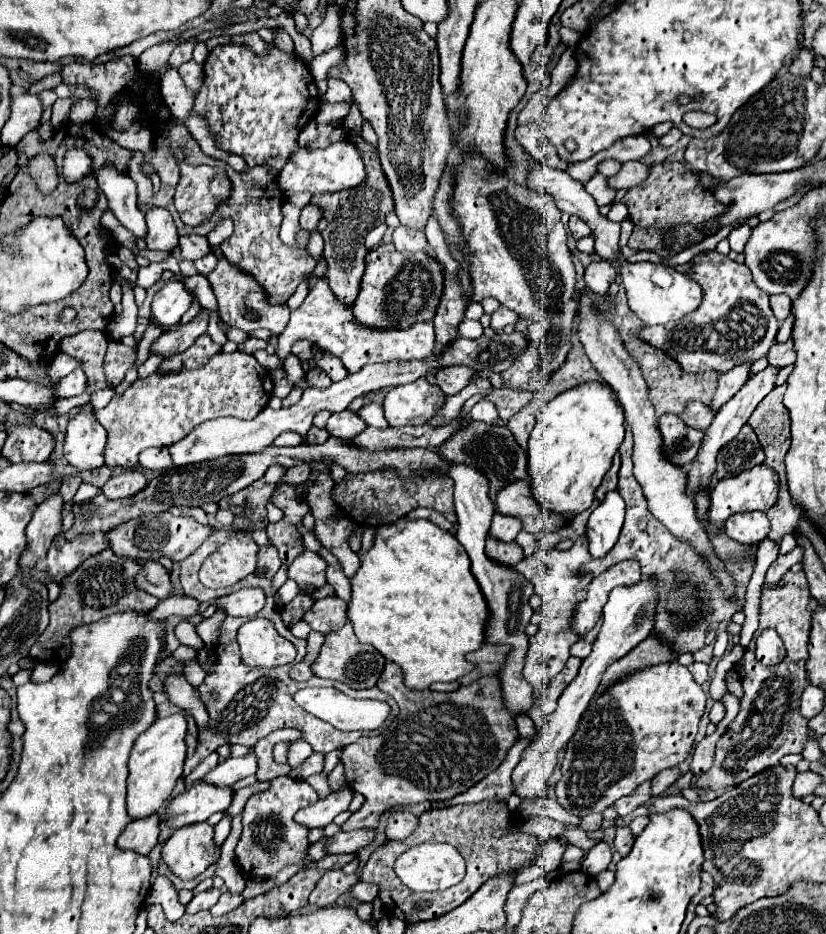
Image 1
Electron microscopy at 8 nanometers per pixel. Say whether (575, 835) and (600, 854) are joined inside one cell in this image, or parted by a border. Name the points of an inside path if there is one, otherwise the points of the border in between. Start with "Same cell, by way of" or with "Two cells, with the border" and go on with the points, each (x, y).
Two cells, with the border (585, 853), (589, 852), (597, 843), (600, 843), (602, 840)

